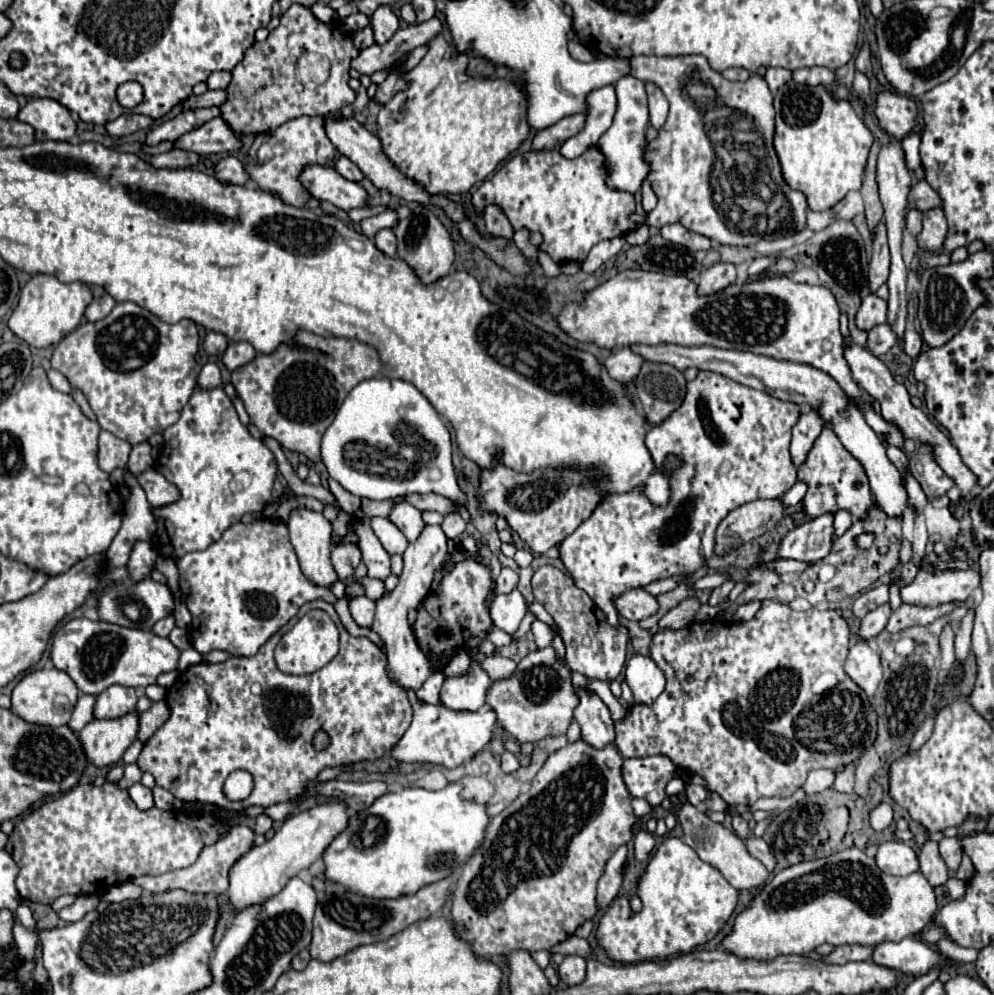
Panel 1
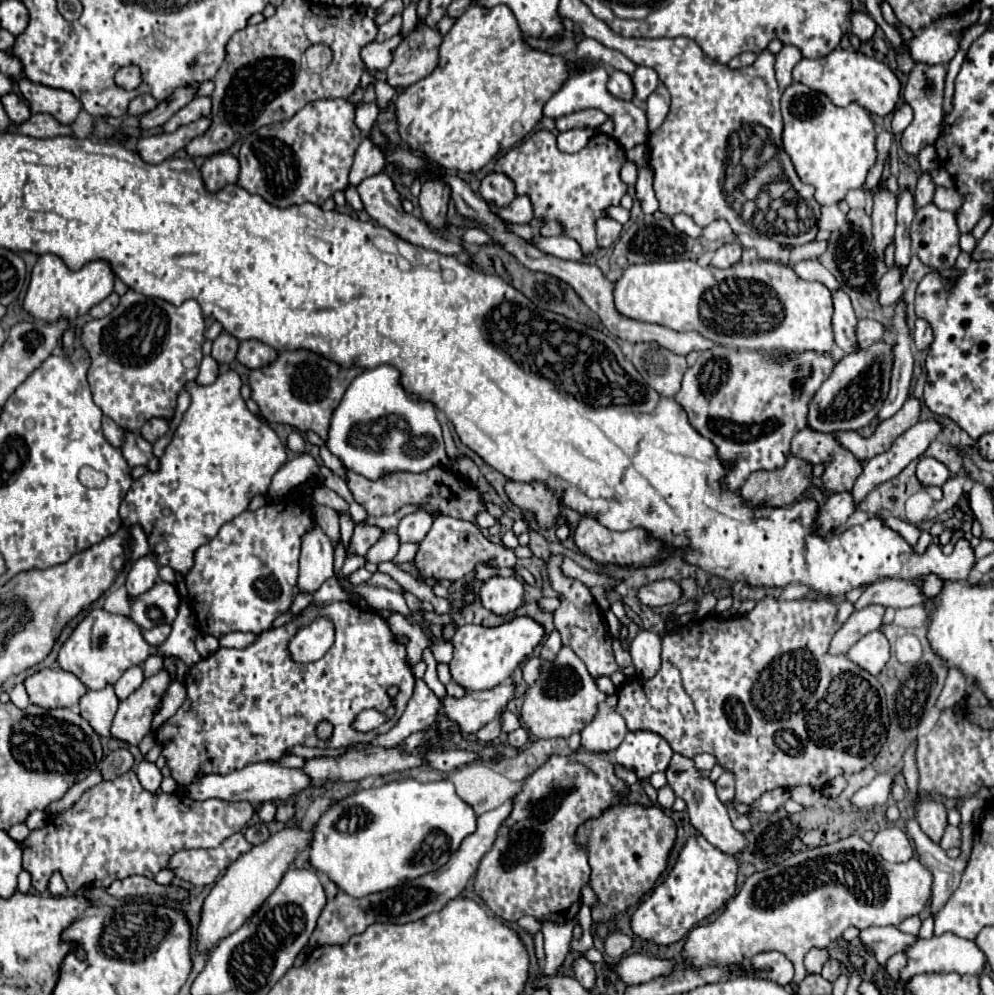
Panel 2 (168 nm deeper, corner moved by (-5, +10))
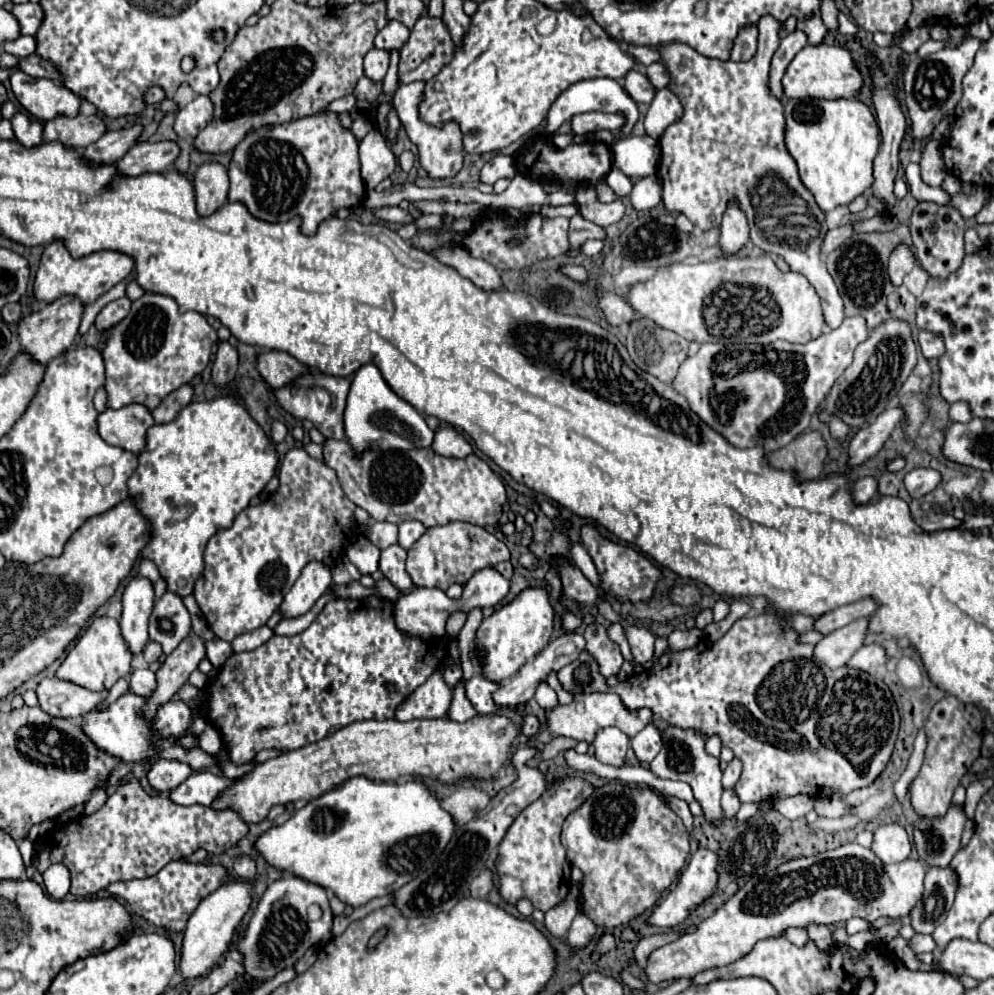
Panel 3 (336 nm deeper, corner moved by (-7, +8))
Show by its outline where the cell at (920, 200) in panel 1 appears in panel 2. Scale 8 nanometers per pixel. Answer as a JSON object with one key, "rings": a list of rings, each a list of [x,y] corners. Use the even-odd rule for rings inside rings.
{"rings":[[[936,187],[936,193],[934,193],[934,205],[940,207],[940,209],[946,209],[946,211],[952,211],[956,213],[962,205],[962,197],[960,193],[952,187],[952,189],[946,189],[946,187]]]}

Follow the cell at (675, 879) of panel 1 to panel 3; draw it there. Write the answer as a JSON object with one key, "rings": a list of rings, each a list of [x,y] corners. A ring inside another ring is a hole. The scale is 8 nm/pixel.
{"rings":[[[698,849],[690,857],[690,863],[686,865],[686,869],[682,871],[682,877],[680,877],[678,885],[668,893],[666,899],[662,899],[654,907],[654,911],[652,911],[648,921],[652,925],[656,925],[656,927],[674,927],[674,925],[680,925],[694,907],[698,907],[704,899],[708,899],[716,891],[716,879],[718,879],[716,867],[718,867],[718,855],[708,851],[708,849]]]}

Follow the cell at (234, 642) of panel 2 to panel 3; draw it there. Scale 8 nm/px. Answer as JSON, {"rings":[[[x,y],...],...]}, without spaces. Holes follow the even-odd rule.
{"rings":[[[262,625],[260,629],[254,629],[254,631],[248,631],[248,633],[238,635],[238,637],[232,641],[232,649],[234,649],[236,653],[252,651],[252,649],[260,647],[262,643],[266,643],[272,635],[274,635],[274,633],[272,633],[272,629],[268,629],[266,625]]]}

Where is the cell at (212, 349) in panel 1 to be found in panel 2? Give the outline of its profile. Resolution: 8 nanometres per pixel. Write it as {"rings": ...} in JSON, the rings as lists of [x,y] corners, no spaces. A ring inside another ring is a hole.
{"rings":[[[222,331],[214,343],[212,343],[212,357],[218,361],[218,363],[230,363],[234,357],[236,357],[236,351],[238,351],[238,345],[240,341],[236,337],[232,337],[230,333]]]}

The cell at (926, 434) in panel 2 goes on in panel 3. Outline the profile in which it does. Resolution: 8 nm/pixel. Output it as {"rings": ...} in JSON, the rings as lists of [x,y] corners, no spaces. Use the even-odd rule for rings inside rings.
{"rings":[[[956,401],[956,403],[950,407],[950,419],[952,419],[952,421],[960,421],[960,423],[968,423],[968,421],[972,419],[972,411],[968,409],[968,403]]]}

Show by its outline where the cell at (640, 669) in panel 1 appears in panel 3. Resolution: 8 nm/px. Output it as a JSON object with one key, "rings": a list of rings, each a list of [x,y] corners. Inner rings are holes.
{"rings":[[[626,627],[624,635],[628,639],[630,651],[638,663],[648,663],[654,655],[654,641],[656,637],[646,627]]]}

